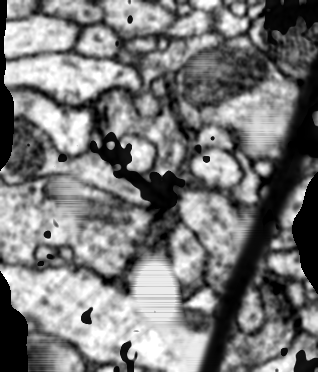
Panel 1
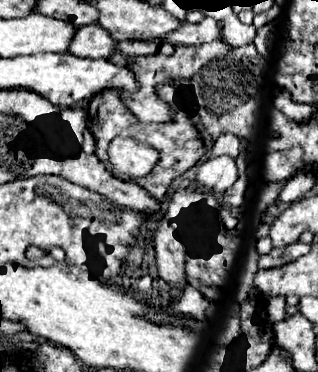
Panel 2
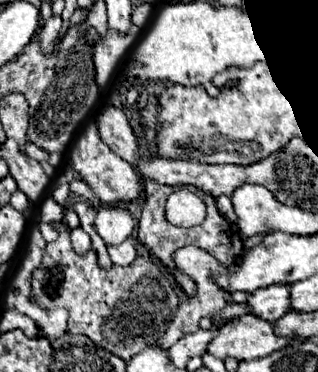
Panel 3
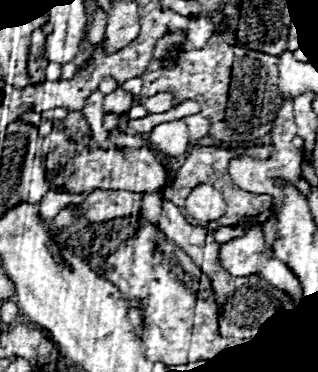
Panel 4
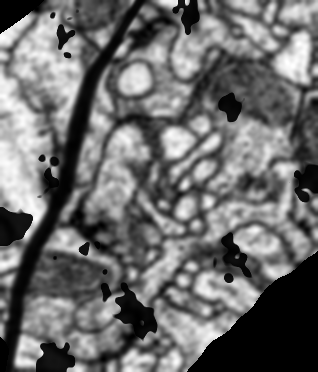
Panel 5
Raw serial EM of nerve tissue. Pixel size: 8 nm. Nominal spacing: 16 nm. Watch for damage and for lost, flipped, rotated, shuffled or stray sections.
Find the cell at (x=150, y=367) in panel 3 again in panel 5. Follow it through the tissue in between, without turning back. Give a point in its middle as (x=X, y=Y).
(x=293, y=62)

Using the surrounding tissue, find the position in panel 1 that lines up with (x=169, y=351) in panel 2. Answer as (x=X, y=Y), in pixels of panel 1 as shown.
(x=170, y=346)

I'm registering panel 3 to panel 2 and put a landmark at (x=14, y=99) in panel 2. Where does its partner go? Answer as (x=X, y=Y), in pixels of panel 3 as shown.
(x=317, y=223)

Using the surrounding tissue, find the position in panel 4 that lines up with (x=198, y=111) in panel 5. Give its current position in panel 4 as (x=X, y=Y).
(x=209, y=134)

